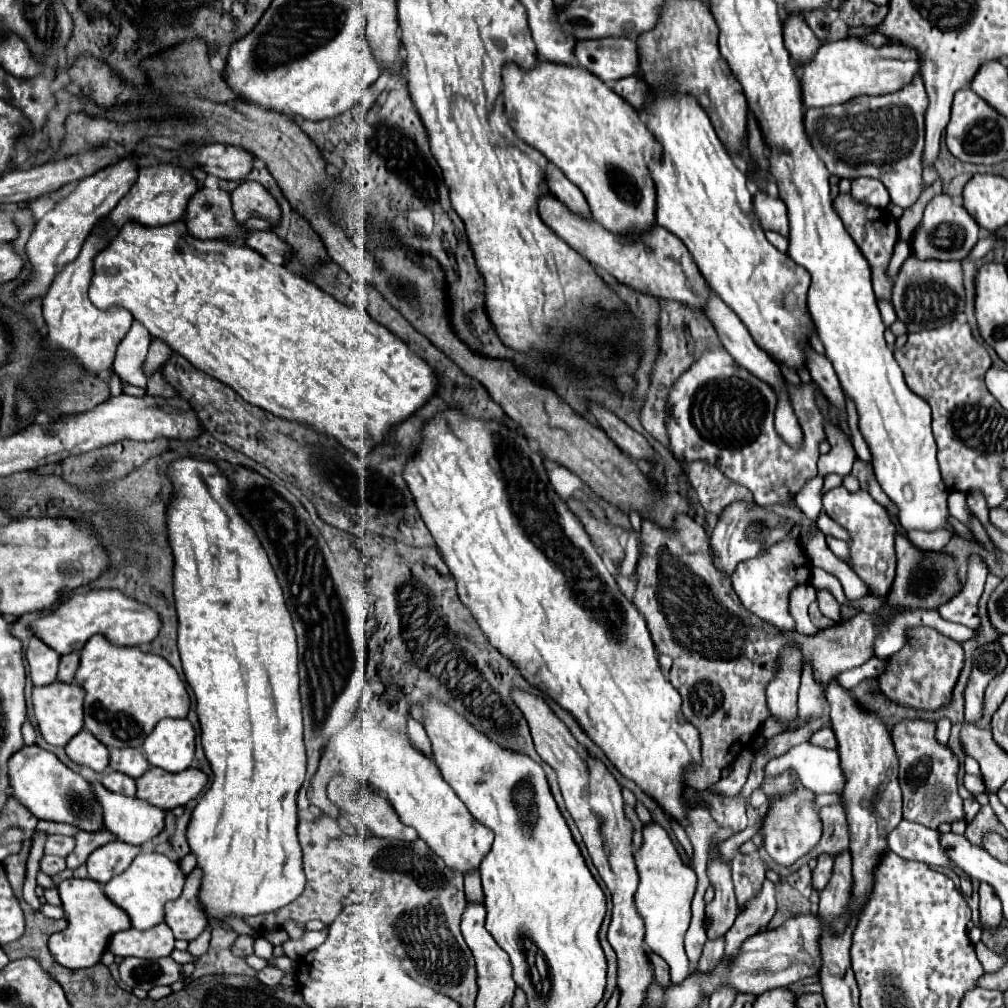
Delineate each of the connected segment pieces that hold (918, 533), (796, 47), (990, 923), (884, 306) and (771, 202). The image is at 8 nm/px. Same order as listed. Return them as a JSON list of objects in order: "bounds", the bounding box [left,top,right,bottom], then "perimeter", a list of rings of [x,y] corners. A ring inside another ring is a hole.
[{"bounds":[907,529,953,551],"perimeter":[[[913,529],[907,533],[907,537],[911,539],[913,545],[917,545],[919,549],[925,549],[925,551],[939,551],[943,549],[949,539],[953,537],[951,531],[947,529],[935,529],[933,533],[931,531],[921,531],[921,529]]]},{"bounds":[783,15,819,65],"perimeter":[[[787,15],[783,19],[783,37],[785,37],[785,47],[789,49],[791,57],[799,65],[799,61],[807,61],[811,53],[819,47],[819,41],[815,33],[809,29],[805,19],[801,15]]]},{"bounds":[979,883,1001,927],"perimeter":[[[981,883],[979,885],[979,911],[983,927],[997,927],[1001,921],[1001,901],[997,893],[991,889],[991,885]]]},{"bounds":[879,301,897,327],"perimeter":[[[879,301],[879,309],[881,309],[881,317],[883,317],[885,327],[891,327],[895,323],[895,319],[897,319],[897,315],[893,311],[893,305],[887,303],[887,301]]]},{"bounds":[753,191,789,237],"perimeter":[[[757,191],[753,195],[753,213],[765,231],[771,229],[771,231],[783,233],[785,237],[789,235],[787,207],[779,197],[771,197],[765,191]]]}]

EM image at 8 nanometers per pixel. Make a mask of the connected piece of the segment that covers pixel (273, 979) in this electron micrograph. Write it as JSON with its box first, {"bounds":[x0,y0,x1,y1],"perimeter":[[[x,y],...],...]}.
{"bounds":[257,967,285,987],"perimeter":[[[265,967],[263,971],[257,973],[257,977],[259,977],[261,983],[265,983],[265,985],[269,985],[269,987],[275,987],[275,985],[279,985],[281,979],[285,977],[285,971],[281,971],[281,969],[277,969],[277,967]]]}

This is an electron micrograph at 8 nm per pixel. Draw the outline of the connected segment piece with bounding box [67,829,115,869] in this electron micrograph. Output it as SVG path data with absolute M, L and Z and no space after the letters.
M99 829L99 831L79 831L75 835L77 845L73 849L73 853L67 857L67 869L77 869L79 865L83 865L87 861L87 857L101 845L107 845L111 841L115 841L113 833L109 829Z

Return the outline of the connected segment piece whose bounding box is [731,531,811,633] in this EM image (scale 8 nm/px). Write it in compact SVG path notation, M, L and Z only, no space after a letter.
M789 531L785 539L761 549L759 557L739 563L735 575L731 575L731 581L739 601L743 607L747 607L747 611L771 623L781 633L795 633L795 619L789 611L789 595L795 587L807 585L811 581L811 561L799 539L793 537L793 531Z

